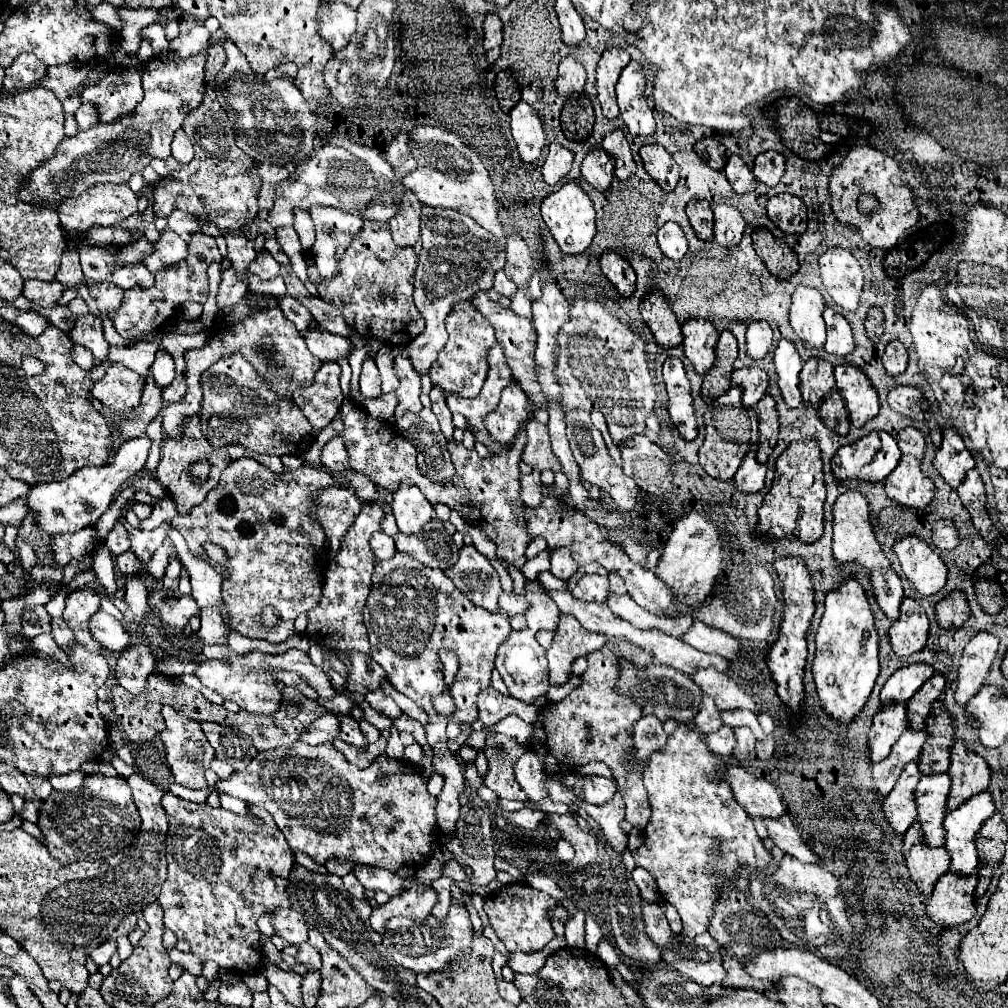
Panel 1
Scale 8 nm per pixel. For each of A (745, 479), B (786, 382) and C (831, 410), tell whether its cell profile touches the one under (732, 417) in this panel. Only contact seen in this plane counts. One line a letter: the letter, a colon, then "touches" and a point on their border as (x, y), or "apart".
A: touches (740, 464)
B: apart
C: apart

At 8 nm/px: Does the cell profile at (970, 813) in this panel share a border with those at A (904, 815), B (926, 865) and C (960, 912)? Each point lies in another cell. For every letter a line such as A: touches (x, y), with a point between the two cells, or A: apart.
A: apart
B: touches (948, 856)
C: touches (960, 875)

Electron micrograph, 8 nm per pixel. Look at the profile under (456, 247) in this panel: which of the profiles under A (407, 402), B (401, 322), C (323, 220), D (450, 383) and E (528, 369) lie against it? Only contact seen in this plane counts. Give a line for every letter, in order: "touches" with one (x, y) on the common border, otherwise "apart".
A: touches (411, 361)
B: touches (415, 304)
C: apart
D: touches (447, 330)
E: touches (476, 293)

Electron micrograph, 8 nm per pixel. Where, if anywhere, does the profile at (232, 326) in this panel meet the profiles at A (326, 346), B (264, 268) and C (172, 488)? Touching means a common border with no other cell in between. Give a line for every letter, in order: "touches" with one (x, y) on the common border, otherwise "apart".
A: touches (308, 348)
B: apart
C: touches (183, 427)

